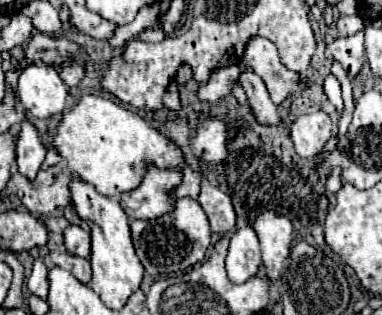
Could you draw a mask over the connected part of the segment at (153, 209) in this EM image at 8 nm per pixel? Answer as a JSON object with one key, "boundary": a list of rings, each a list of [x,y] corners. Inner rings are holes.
{"boundary":[[[154,163],[146,165],[146,175],[142,183],[122,193],[120,205],[130,219],[156,219],[162,217],[176,207],[174,189],[182,183],[180,169],[158,169]]]}

